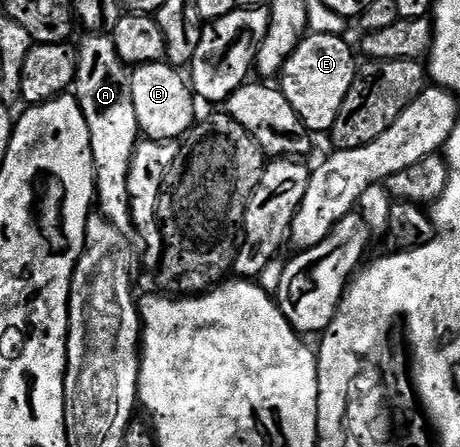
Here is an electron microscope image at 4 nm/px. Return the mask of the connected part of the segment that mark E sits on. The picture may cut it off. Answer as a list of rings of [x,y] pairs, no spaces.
[[[314,32],[305,35],[294,54],[290,54],[279,74],[278,87],[282,94],[286,94],[286,102],[294,106],[298,118],[306,122],[313,134],[328,134],[334,122],[338,122],[338,110],[342,110],[342,102],[346,102],[350,86],[354,86],[358,63],[351,46],[342,37],[332,32]]]

